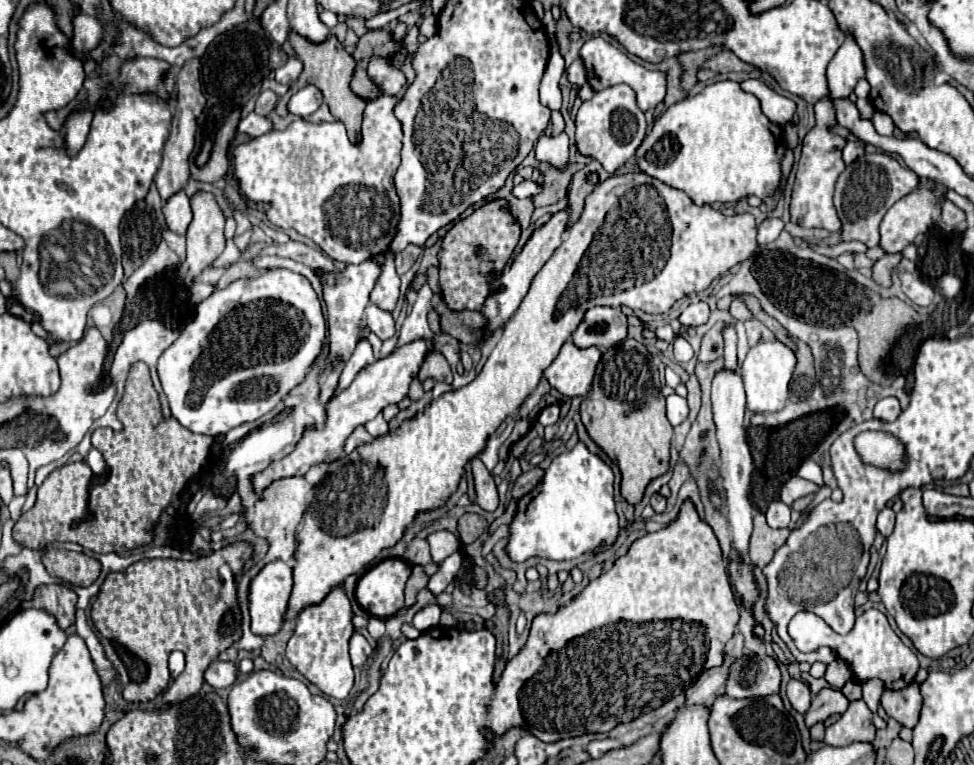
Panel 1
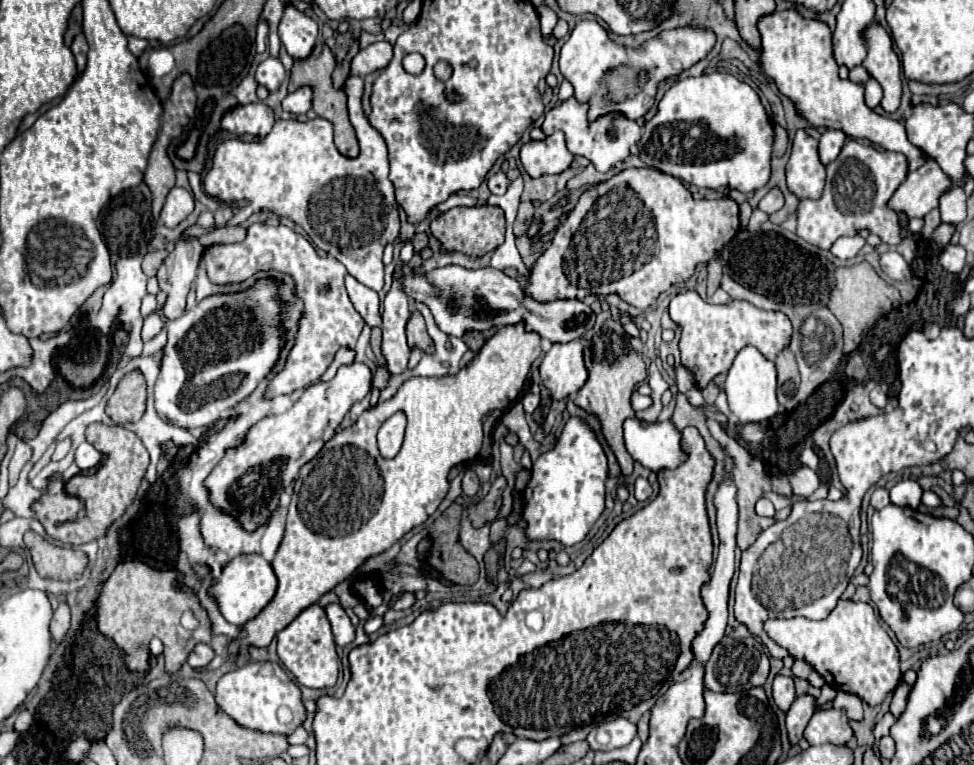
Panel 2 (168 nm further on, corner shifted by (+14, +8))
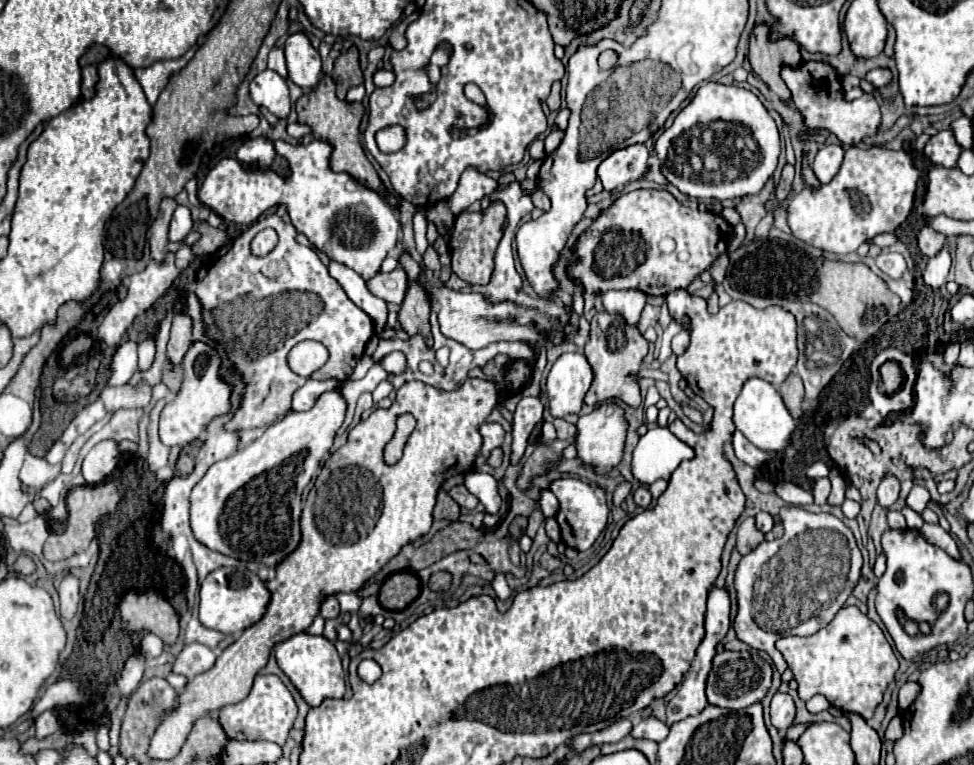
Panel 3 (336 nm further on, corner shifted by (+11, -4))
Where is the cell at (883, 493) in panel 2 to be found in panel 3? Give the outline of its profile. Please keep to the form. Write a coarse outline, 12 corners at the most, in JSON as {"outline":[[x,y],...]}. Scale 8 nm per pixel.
{"outline":[[896,477],[878,487],[878,505],[890,509],[900,493]]}

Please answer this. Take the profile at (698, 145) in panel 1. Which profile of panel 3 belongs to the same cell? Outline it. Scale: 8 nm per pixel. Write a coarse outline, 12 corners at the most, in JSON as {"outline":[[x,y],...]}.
{"outline":[[704,83],[654,143],[696,199],[758,195],[780,139],[760,99]]}

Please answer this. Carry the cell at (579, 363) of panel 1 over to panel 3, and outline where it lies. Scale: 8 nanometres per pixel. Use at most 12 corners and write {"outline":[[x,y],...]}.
{"outline":[[584,353],[552,365],[546,391],[552,417],[578,413],[592,385]]}

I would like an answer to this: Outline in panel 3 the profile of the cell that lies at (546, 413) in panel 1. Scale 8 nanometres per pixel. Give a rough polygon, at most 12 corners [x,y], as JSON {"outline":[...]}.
{"outline":[[522,397],[512,421],[512,463],[522,457],[542,403]]}

